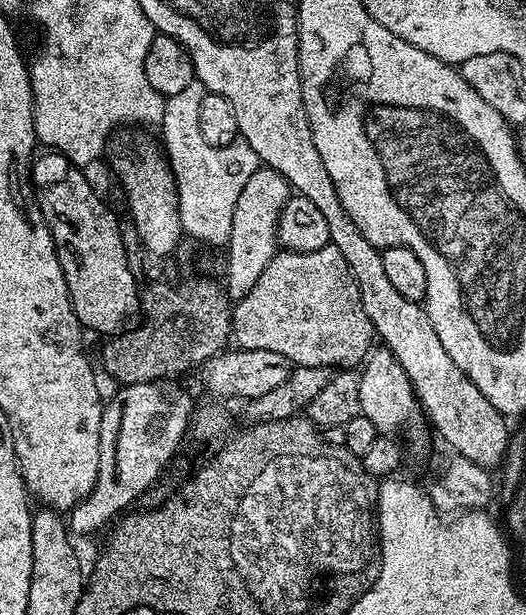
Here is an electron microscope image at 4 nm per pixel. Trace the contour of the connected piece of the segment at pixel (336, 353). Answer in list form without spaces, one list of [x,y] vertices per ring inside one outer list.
[[[332,244],[315,252],[277,252],[251,292],[232,307],[231,334],[240,349],[279,352],[293,366],[357,368],[375,342],[373,322],[363,312],[359,284],[347,268],[343,252]]]

